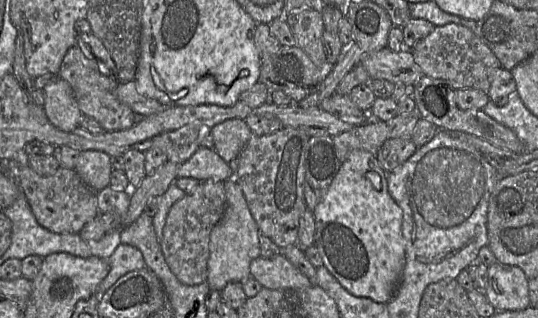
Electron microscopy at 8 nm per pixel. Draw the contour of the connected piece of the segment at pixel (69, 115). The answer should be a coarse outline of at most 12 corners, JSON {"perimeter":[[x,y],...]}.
{"perimeter":[[67,81],[44,86],[43,109],[53,126],[71,132],[82,113]]}

